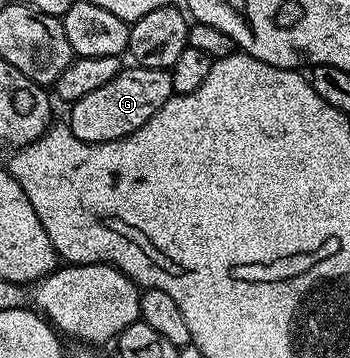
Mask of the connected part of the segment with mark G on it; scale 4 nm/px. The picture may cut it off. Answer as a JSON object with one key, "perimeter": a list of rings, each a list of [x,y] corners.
{"perimeter":[[[135,64],[121,69],[110,84],[102,84],[95,92],[82,96],[82,100],[71,103],[72,110],[66,118],[66,125],[72,129],[74,136],[83,142],[109,142],[124,138],[130,132],[142,128],[162,104],[172,97],[172,75],[166,70],[155,70]]]}

